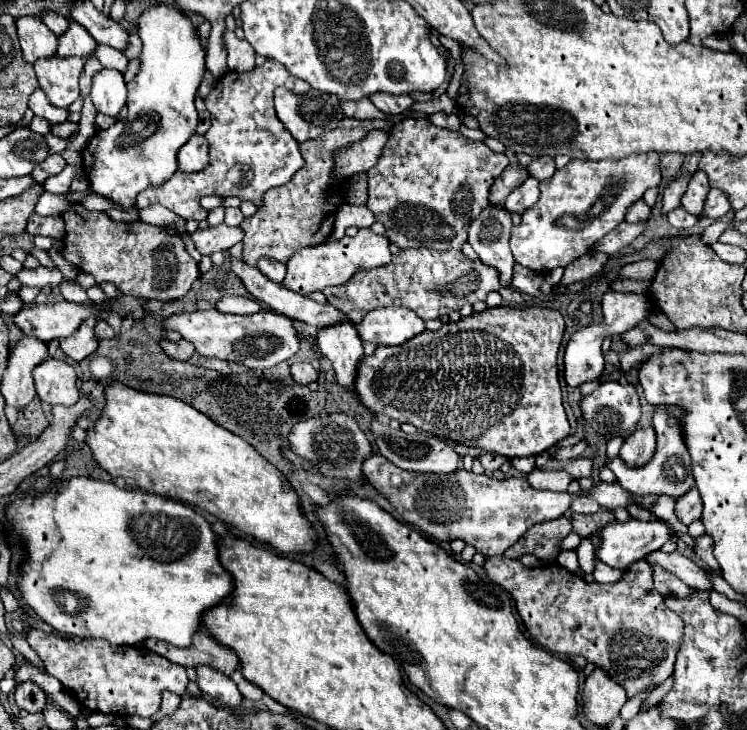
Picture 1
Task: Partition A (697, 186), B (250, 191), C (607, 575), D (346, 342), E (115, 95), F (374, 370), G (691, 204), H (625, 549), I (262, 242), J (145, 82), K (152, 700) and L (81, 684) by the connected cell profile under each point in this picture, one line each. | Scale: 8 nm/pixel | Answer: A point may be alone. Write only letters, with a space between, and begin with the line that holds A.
A G
B
C
D
E
F
H
I
J
K L

